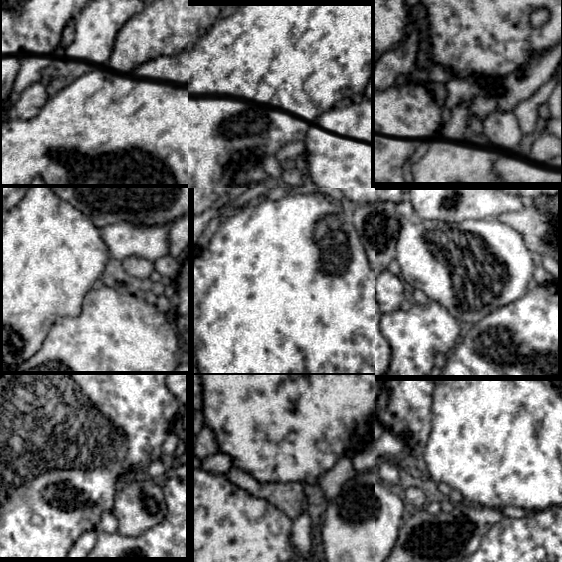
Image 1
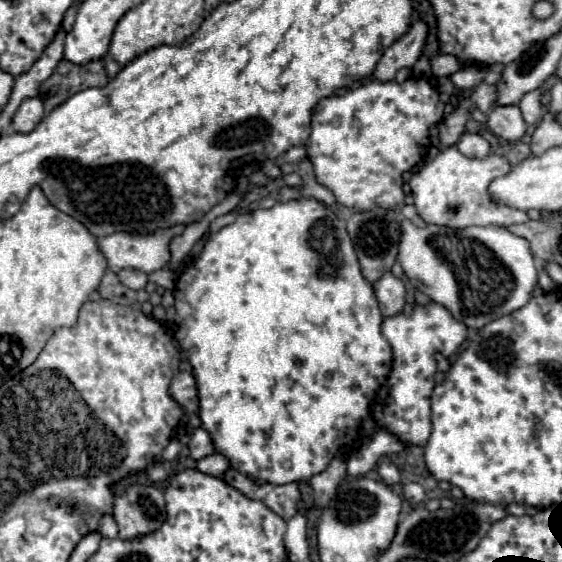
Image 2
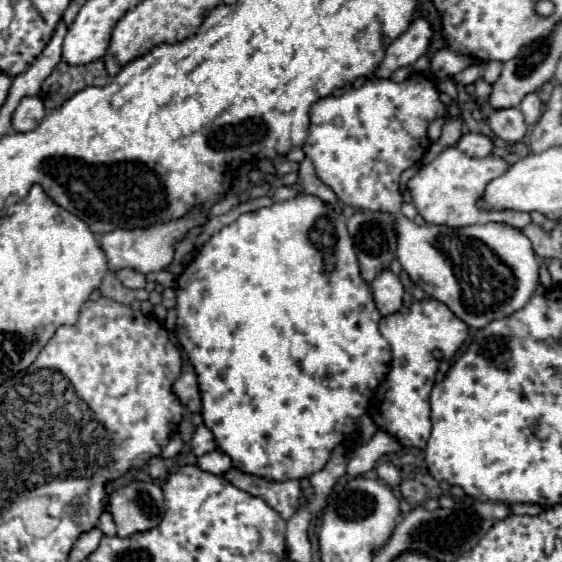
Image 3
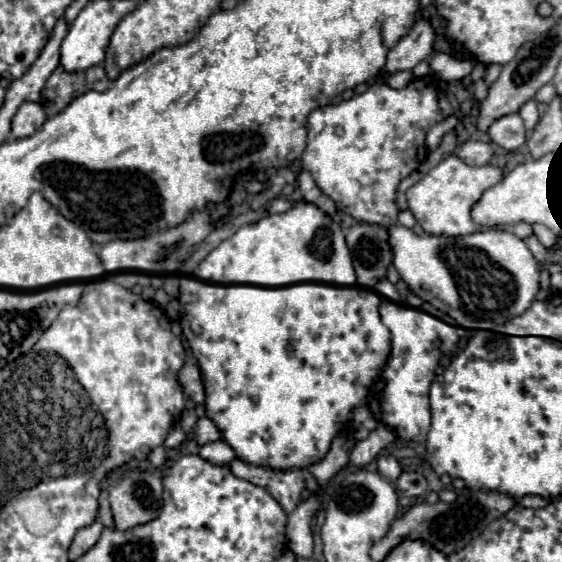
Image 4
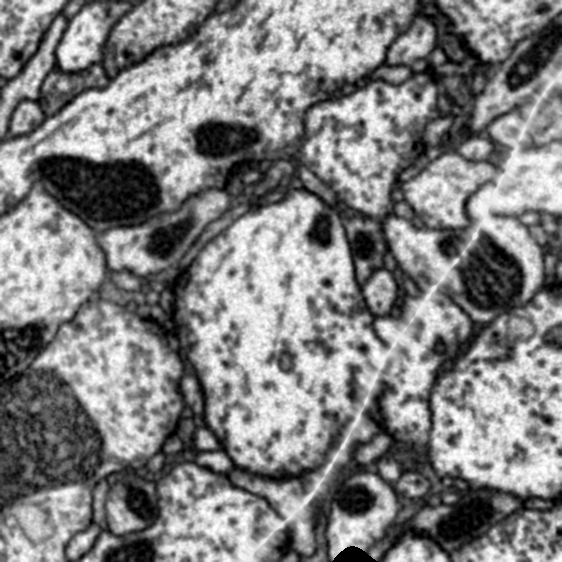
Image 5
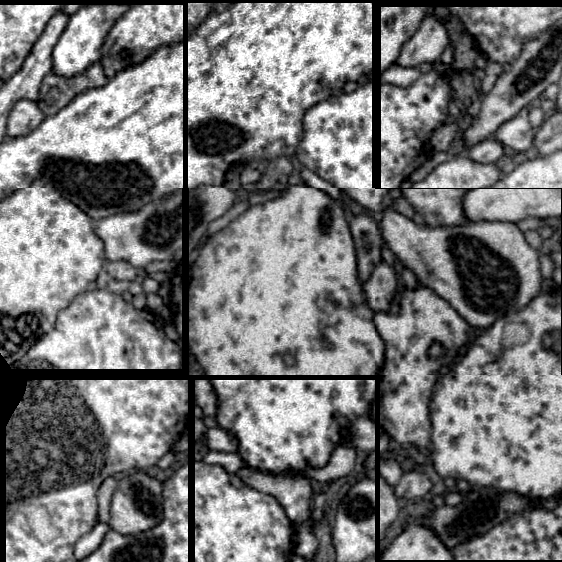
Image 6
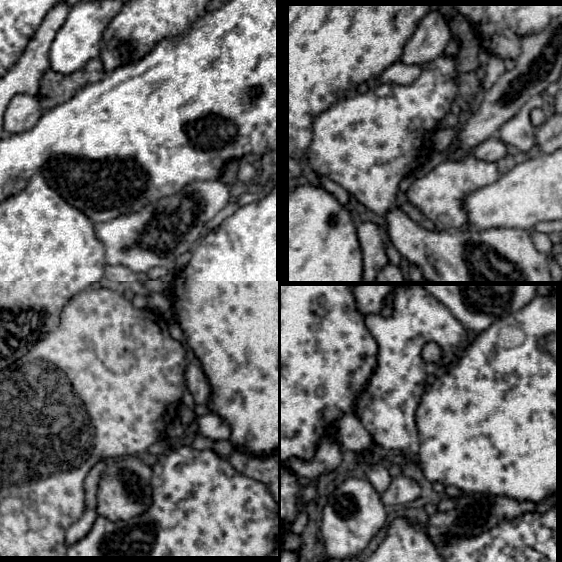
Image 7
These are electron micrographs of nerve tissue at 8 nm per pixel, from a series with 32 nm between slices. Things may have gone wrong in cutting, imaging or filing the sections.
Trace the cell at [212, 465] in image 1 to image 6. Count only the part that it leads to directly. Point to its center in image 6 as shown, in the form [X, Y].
[233, 462]

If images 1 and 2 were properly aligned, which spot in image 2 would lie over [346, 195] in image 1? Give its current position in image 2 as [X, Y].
[339, 202]

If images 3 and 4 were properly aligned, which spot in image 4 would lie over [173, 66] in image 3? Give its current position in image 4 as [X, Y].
[172, 71]

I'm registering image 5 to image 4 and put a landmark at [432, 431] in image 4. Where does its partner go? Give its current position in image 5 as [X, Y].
[434, 434]

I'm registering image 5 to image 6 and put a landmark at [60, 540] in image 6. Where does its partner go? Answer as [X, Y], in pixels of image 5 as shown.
[51, 539]

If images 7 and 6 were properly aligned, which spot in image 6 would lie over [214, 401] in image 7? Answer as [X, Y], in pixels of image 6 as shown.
[225, 413]

